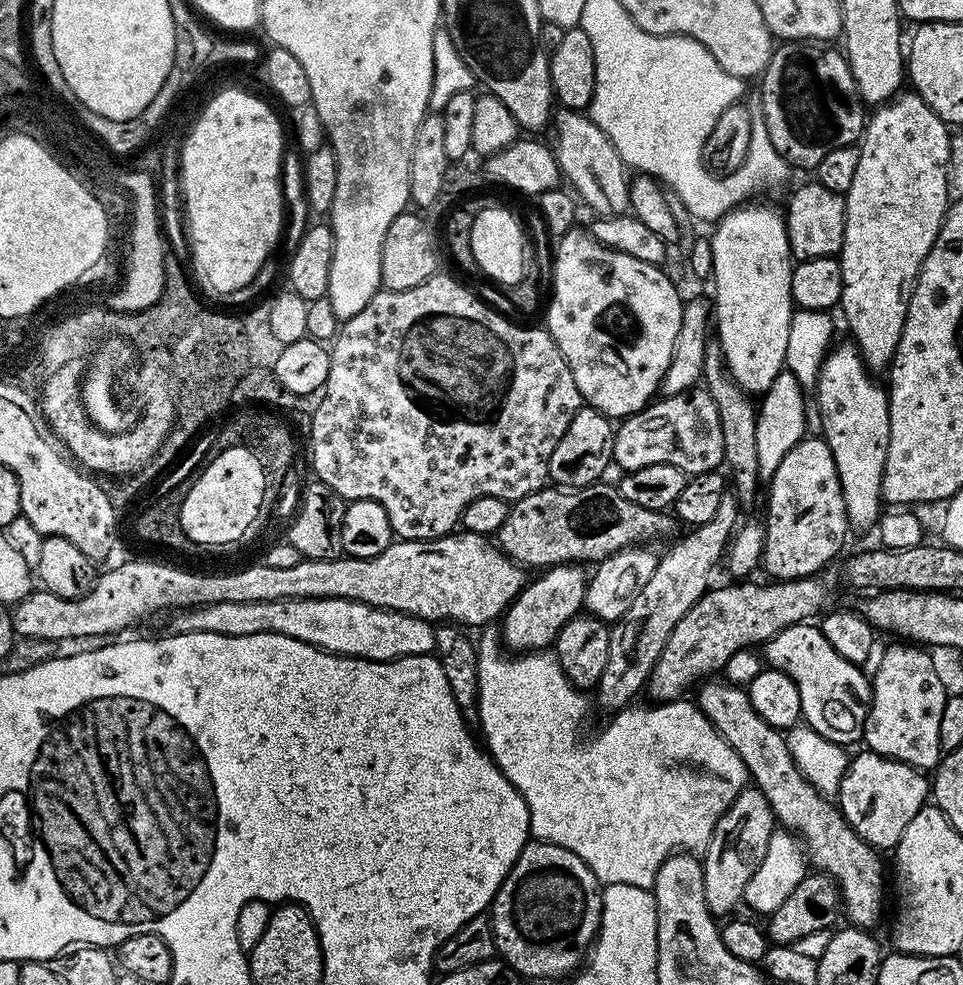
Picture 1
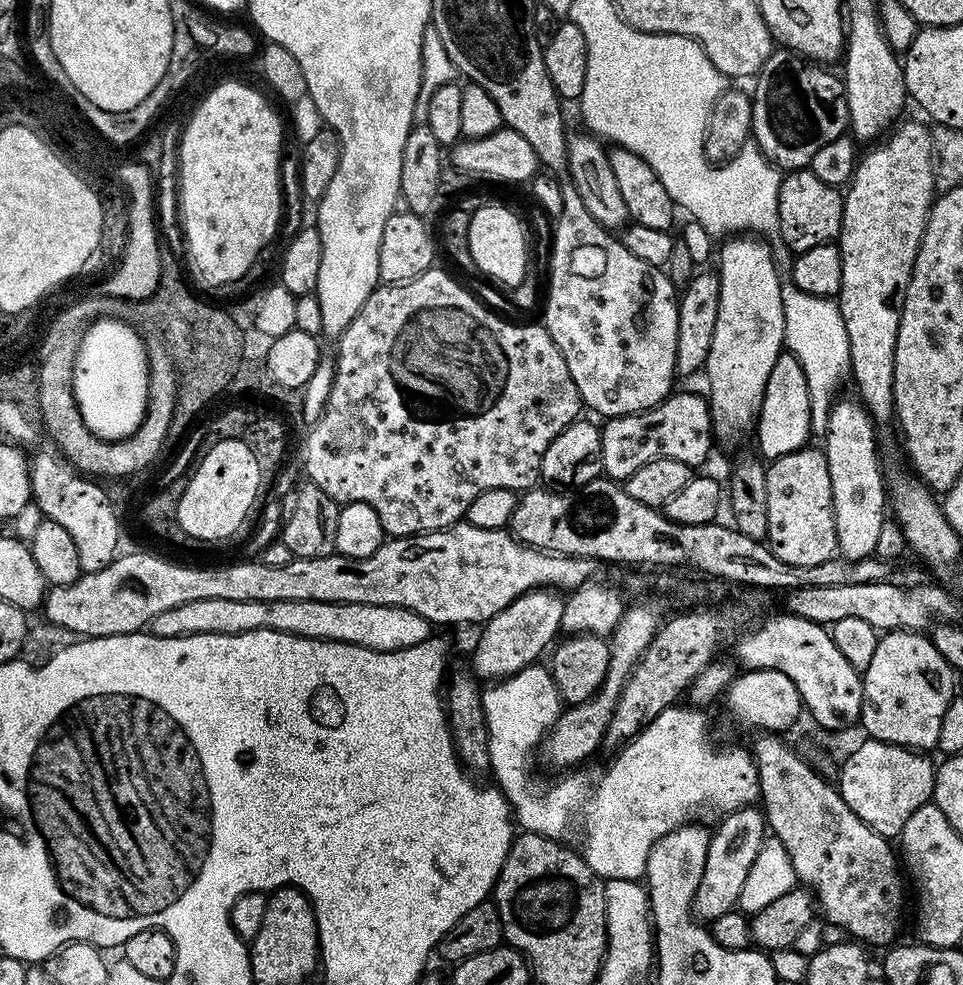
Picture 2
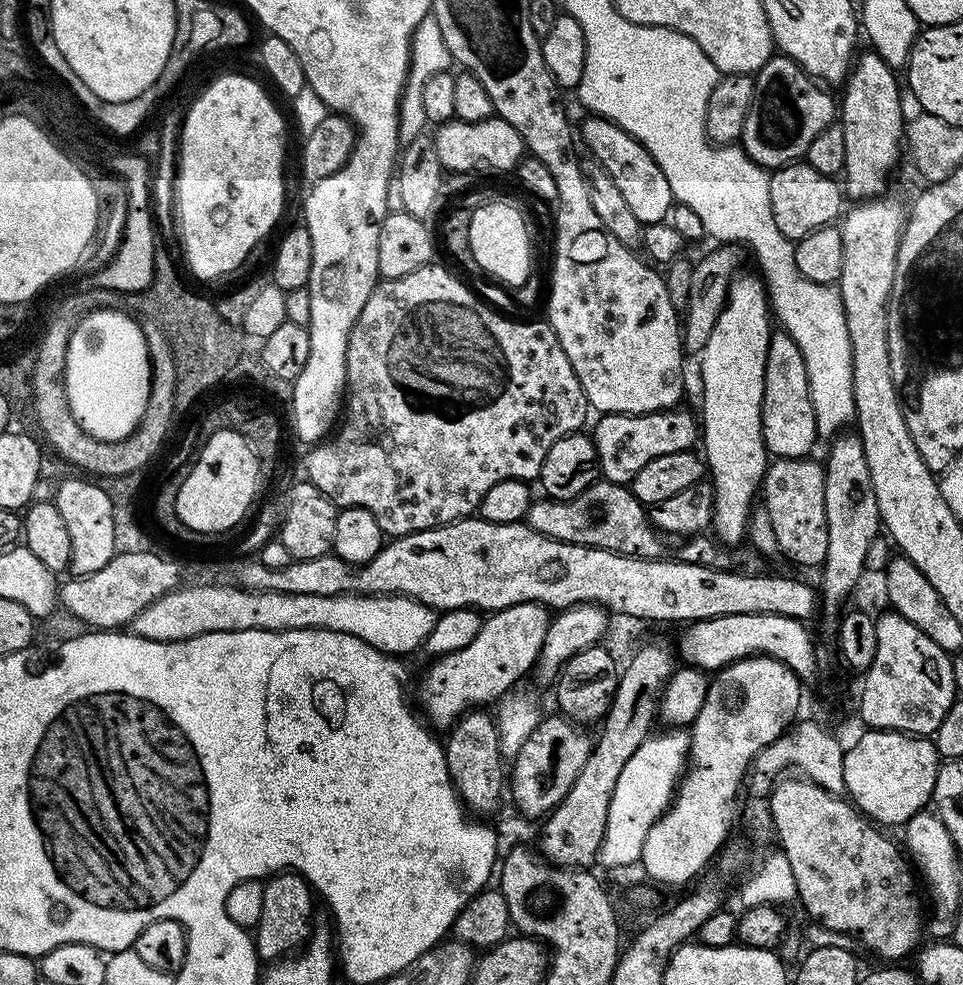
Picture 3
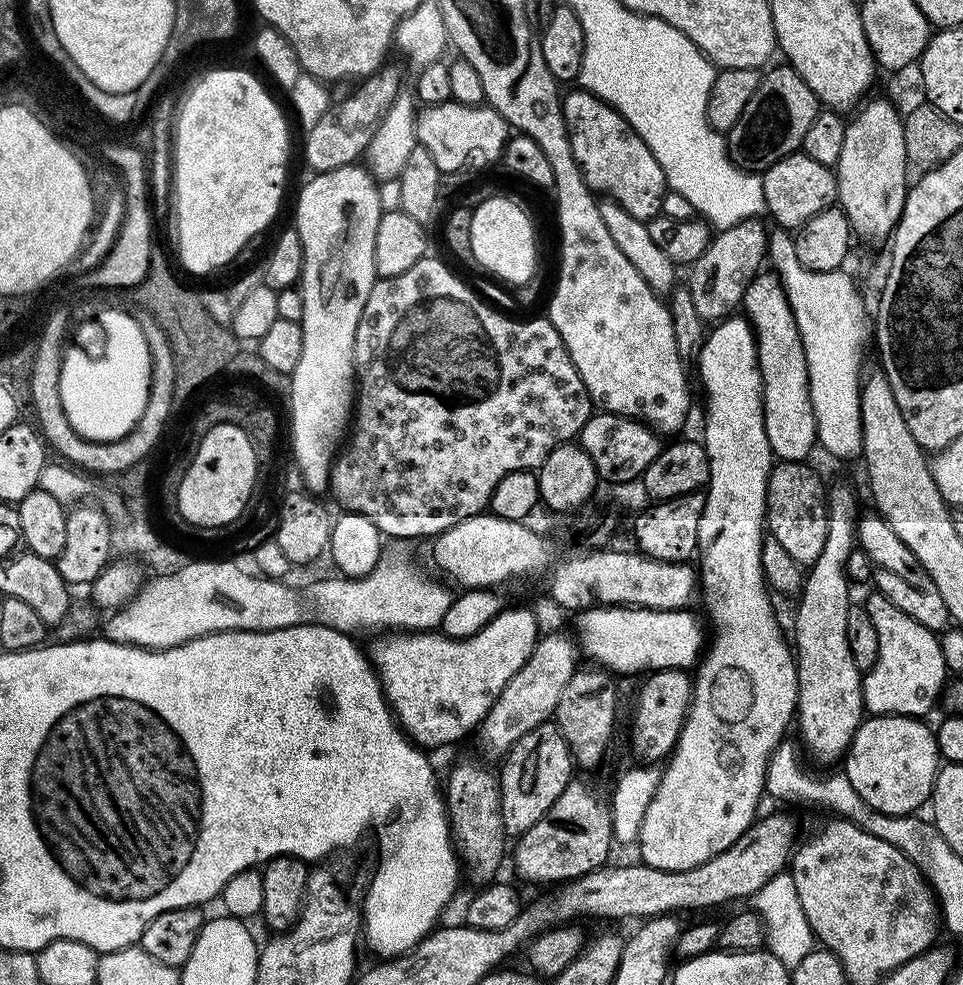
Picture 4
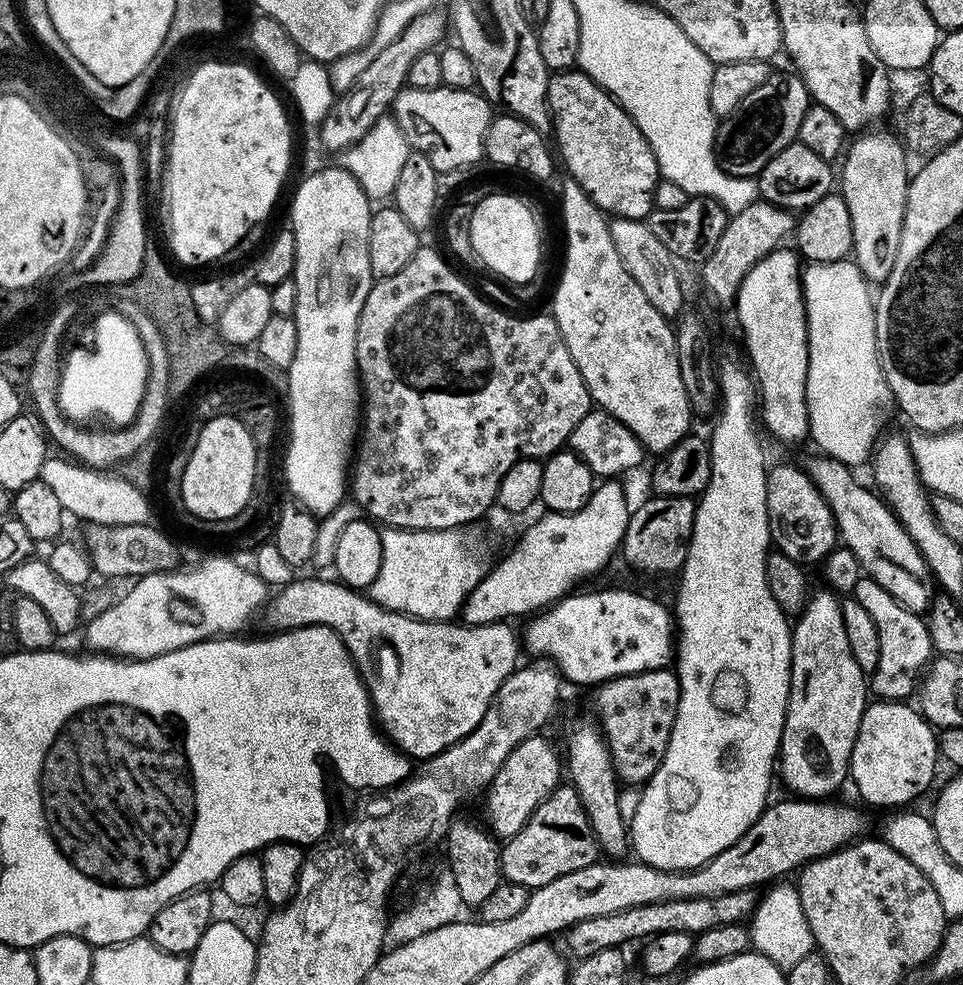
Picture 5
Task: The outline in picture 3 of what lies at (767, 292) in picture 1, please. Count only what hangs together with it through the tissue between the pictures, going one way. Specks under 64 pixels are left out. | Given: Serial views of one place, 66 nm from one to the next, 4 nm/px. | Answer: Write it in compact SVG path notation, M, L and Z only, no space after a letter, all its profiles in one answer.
M753 274L753 276L744 275L737 275L736 279L732 281L732 289L728 291L728 305L722 310L722 314L718 318L718 323L714 326L714 331L710 333L710 342L706 342L704 351L699 353L698 356L698 360L700 360L700 384L704 387L704 420L702 416L702 448L704 444L704 452L702 451L702 456L706 461L707 471L710 473L710 483L716 489L716 501L712 504L712 522L710 528L714 533L715 539L724 546L733 546L732 544L736 544L739 540L743 541L745 539L748 530L748 516L754 507L754 501L752 499L755 496L757 499L758 489L761 487L764 472L770 463L770 453L764 444L764 435L762 434L762 402L764 401L766 354L768 353L770 338L774 331L774 316L770 311L770 301L763 279L756 274Z

